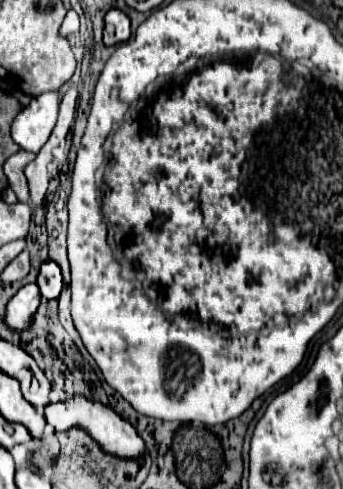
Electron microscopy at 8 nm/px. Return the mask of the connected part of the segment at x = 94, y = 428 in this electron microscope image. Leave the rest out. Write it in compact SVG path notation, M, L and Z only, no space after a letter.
M72 395L66 401L50 403L46 407L46 421L56 429L56 433L70 431L70 429L82 429L88 433L108 455L114 455L118 459L140 459L146 453L142 437L136 433L136 429L122 419L118 413L114 413L108 405L82 395Z

